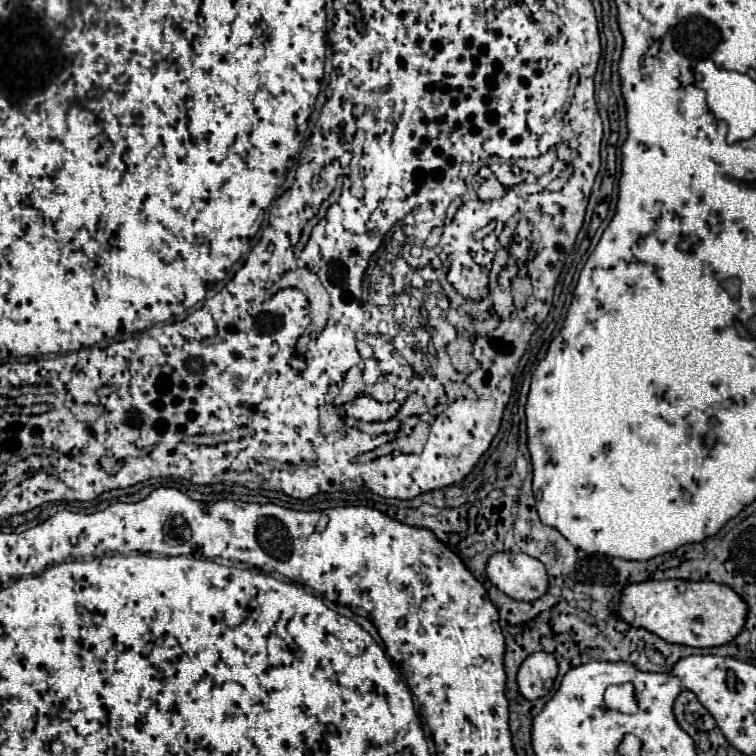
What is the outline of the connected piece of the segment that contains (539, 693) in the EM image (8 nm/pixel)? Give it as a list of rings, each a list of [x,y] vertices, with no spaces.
[[[534,652],[522,662],[518,670],[520,694],[528,700],[538,700],[552,690],[556,676],[558,676],[556,658],[548,652]]]

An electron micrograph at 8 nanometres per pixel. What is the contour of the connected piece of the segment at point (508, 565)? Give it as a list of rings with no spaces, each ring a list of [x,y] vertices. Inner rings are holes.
[[[498,552],[488,560],[488,580],[514,600],[538,600],[548,590],[548,574],[540,560],[528,554]]]

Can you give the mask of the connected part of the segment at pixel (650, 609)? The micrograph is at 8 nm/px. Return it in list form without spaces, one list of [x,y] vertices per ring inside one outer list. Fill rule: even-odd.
[[[650,580],[624,588],[618,616],[632,626],[642,626],[666,642],[710,648],[732,642],[744,628],[748,604],[730,586],[694,580]]]

